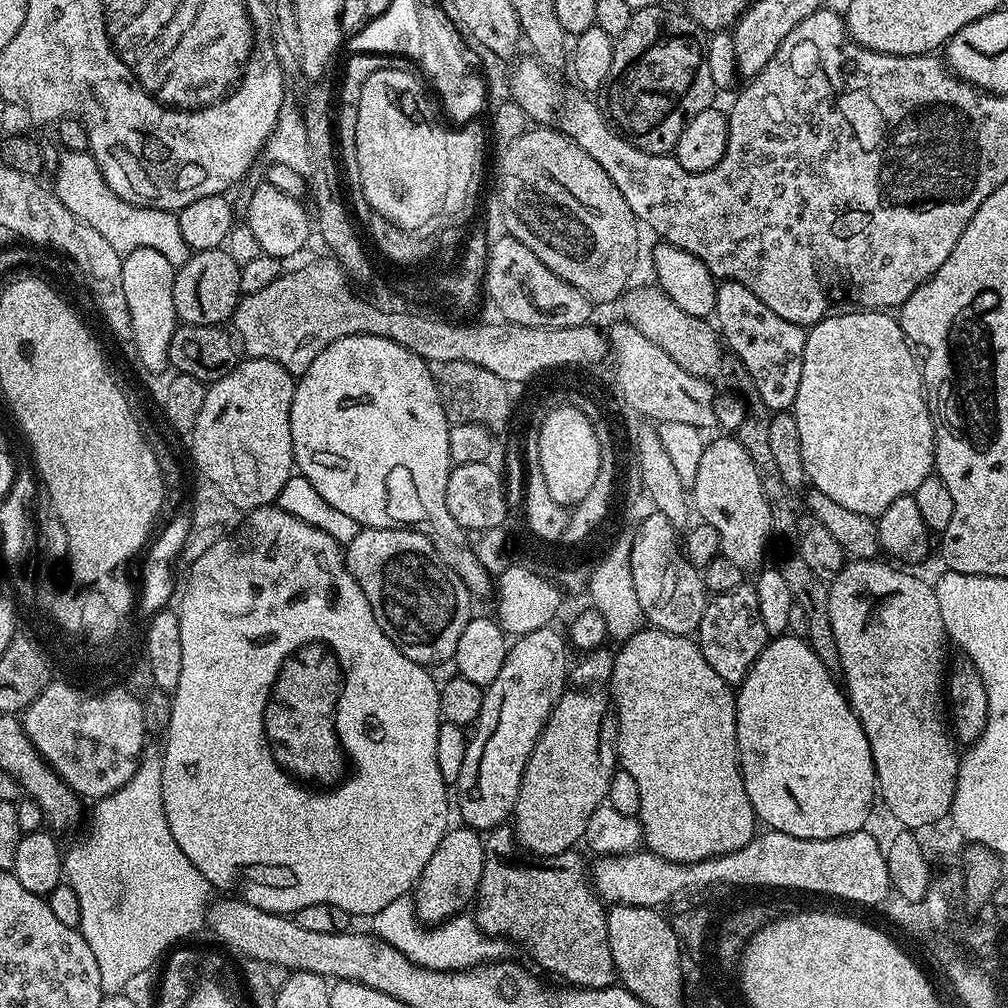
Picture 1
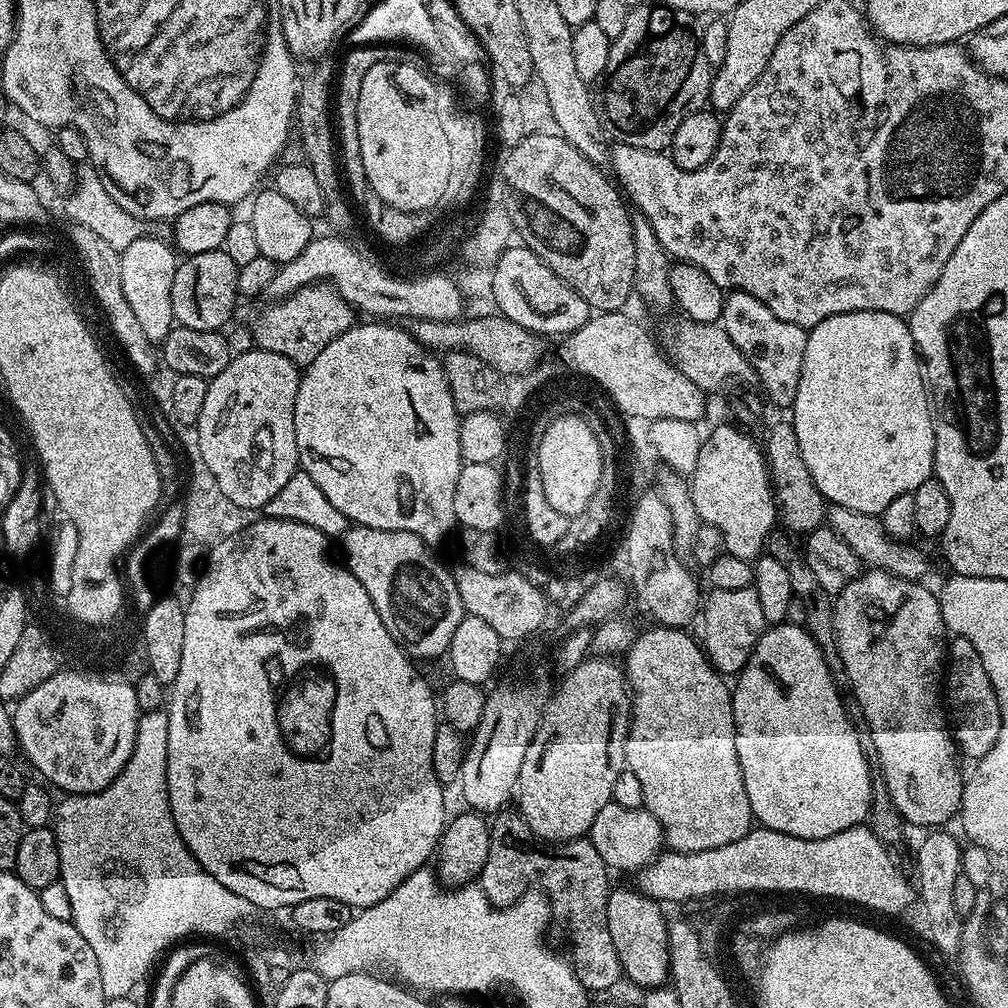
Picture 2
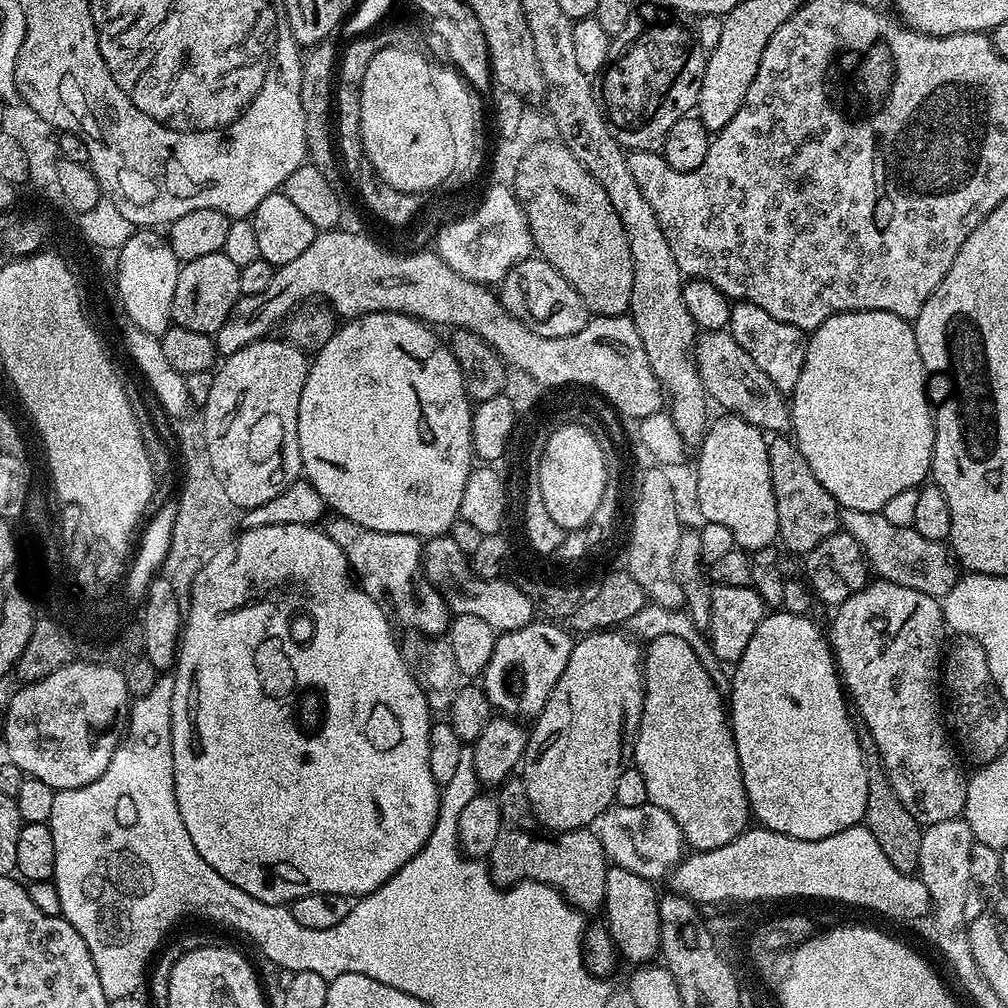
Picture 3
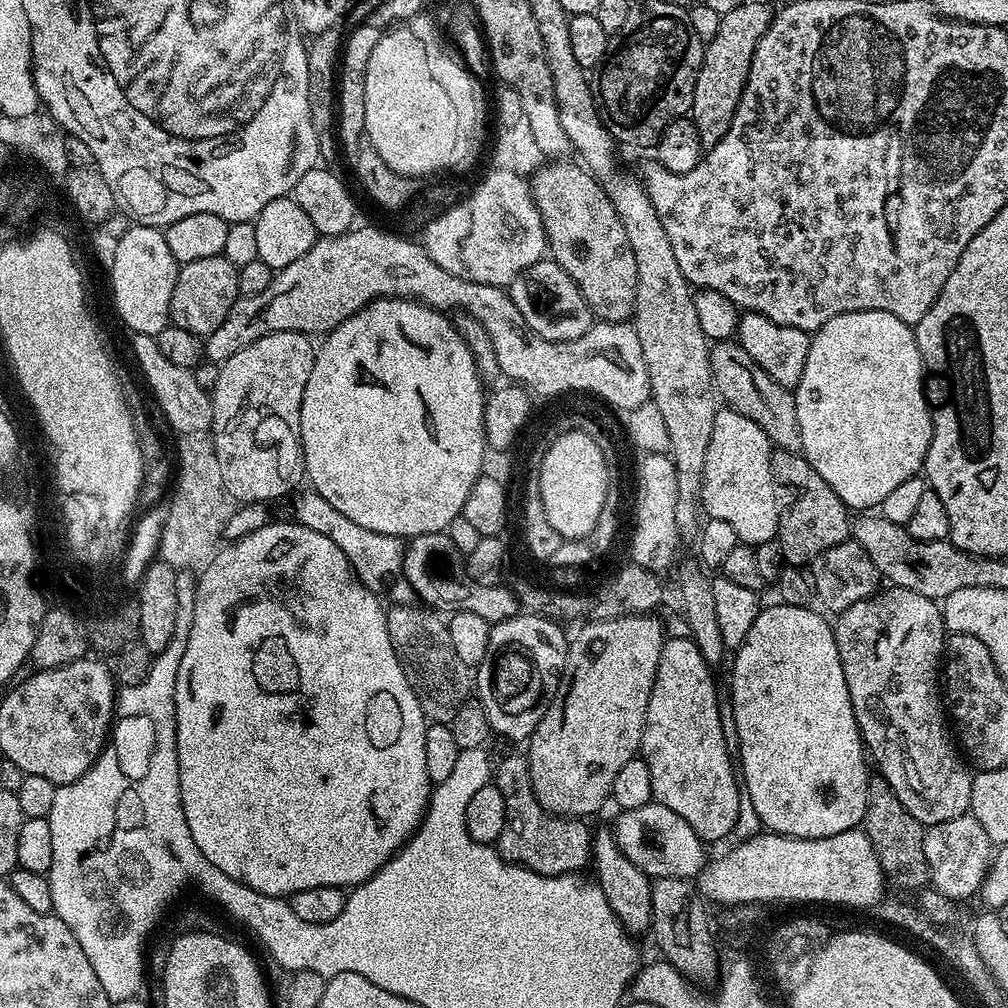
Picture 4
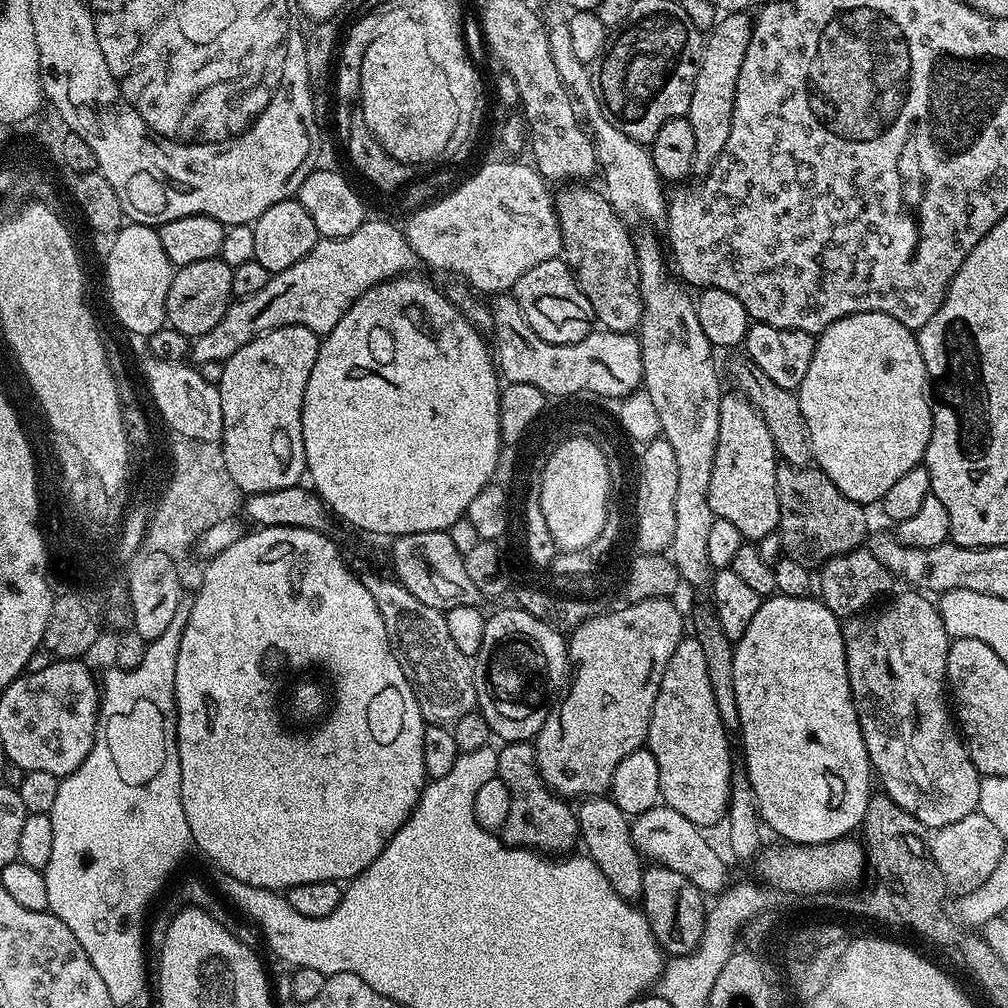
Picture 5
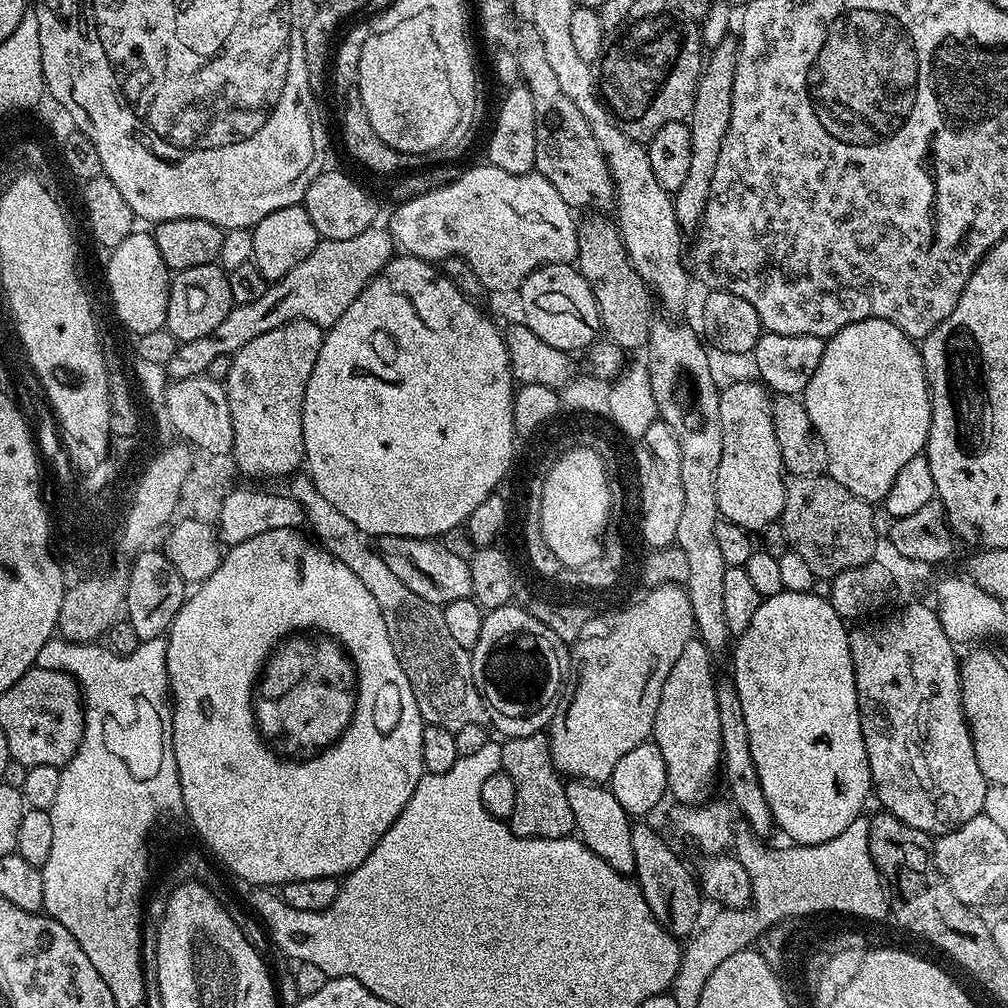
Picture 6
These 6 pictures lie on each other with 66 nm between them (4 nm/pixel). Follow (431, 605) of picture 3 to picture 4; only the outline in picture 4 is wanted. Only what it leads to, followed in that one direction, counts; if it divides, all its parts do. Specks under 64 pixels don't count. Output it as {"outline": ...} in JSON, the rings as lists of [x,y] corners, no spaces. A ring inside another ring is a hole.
{"outline":[[[315,490],[307,491],[301,491],[292,504],[292,512],[296,515],[293,516],[295,523],[305,524],[310,530],[318,530],[318,534],[326,534],[326,538],[330,538],[330,542],[334,542],[334,546],[346,554],[348,563],[352,565],[352,571],[361,584],[373,590],[379,589],[379,584],[386,583],[395,572],[397,575],[403,569],[406,544],[401,537],[366,530],[358,526],[358,522],[346,518],[342,510],[334,510],[334,506],[330,506],[330,502],[326,502],[326,498],[319,496]]]}

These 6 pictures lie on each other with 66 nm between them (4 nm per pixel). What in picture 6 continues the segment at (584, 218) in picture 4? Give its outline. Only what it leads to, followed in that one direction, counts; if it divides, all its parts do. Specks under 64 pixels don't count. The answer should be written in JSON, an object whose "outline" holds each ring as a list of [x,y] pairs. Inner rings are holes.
{"outline":[[[588,214],[585,220],[579,221],[578,254],[574,264],[579,268],[582,278],[590,286],[594,294],[594,302],[598,306],[601,329],[608,332],[607,339],[618,345],[622,350],[628,348],[643,349],[648,343],[648,335],[652,329],[654,300],[647,284],[634,270],[628,257],[624,240],[620,237],[620,229],[604,214]]]}

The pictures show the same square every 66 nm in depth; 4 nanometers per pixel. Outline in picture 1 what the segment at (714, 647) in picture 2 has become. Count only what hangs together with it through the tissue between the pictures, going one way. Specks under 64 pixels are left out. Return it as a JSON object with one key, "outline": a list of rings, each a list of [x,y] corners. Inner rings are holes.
{"outline":[[[745,582],[726,594],[709,599],[698,629],[698,643],[702,658],[710,662],[714,674],[729,686],[738,686],[746,678],[769,639],[766,626],[762,626],[762,614],[758,614],[758,594],[751,583]]]}

